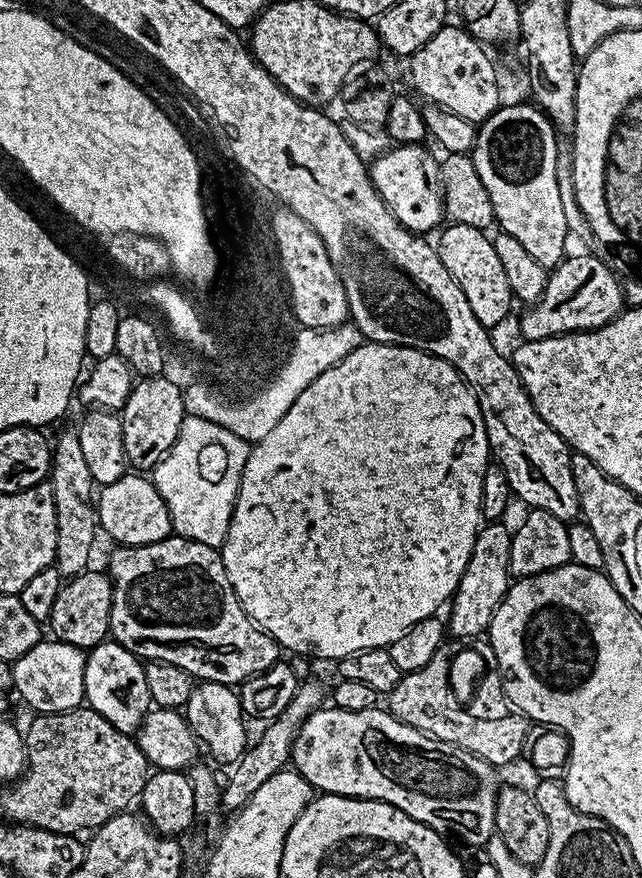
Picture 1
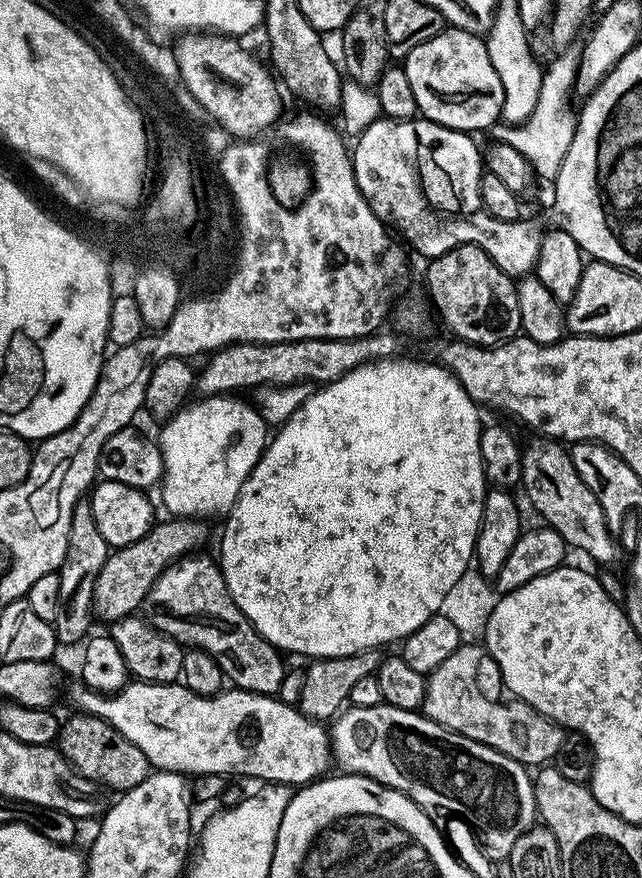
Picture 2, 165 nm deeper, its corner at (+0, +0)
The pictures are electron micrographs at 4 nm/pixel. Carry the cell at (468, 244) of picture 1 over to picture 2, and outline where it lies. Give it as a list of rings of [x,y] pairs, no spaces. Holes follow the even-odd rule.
[[[463,244],[446,254],[431,257],[424,272],[427,299],[435,315],[453,332],[455,339],[473,346],[495,346],[521,331],[517,281],[506,275],[477,244]]]

